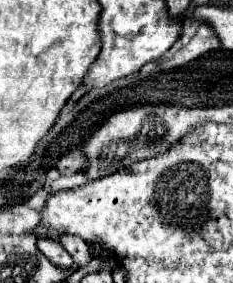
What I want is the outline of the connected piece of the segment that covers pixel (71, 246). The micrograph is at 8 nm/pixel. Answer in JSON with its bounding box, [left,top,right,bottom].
[61,235,91,267]

